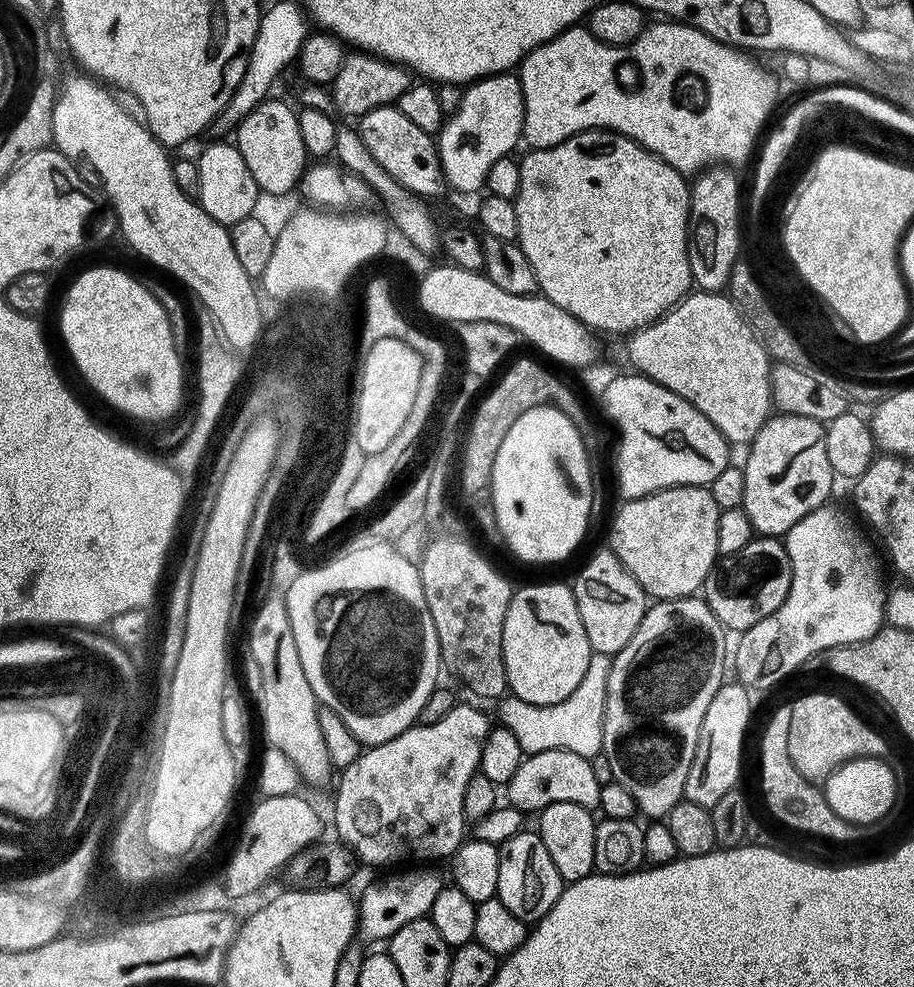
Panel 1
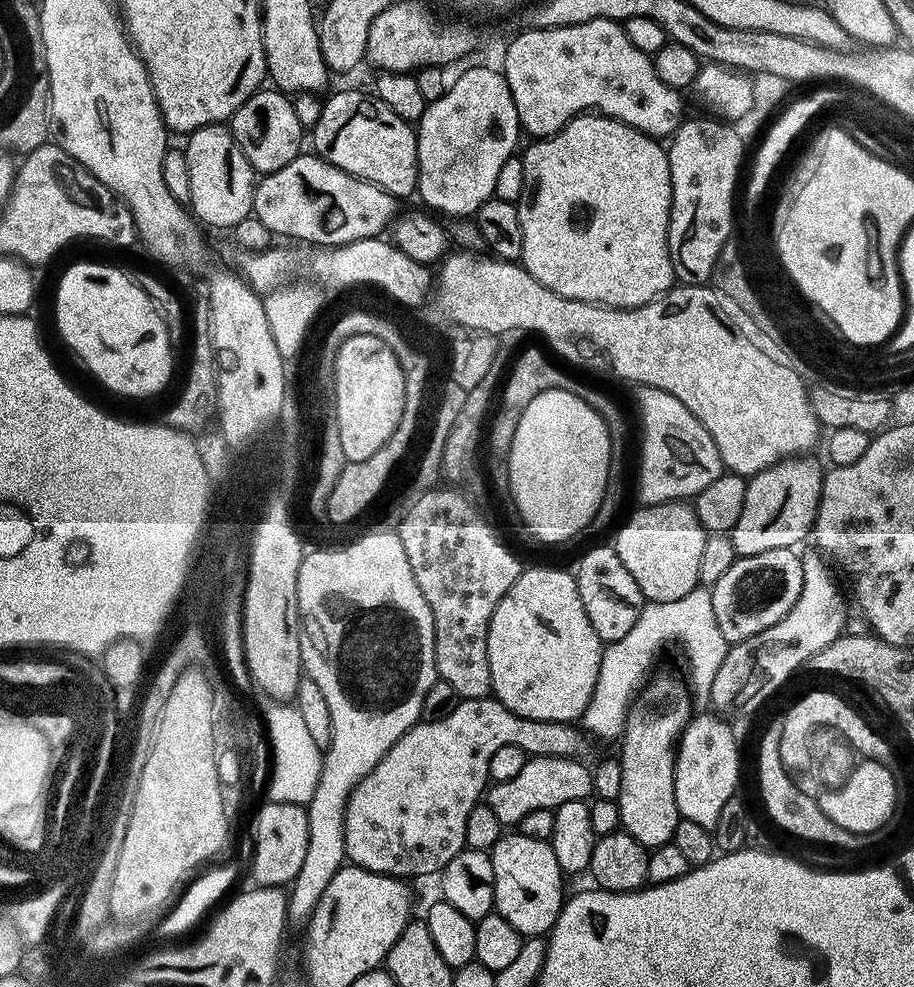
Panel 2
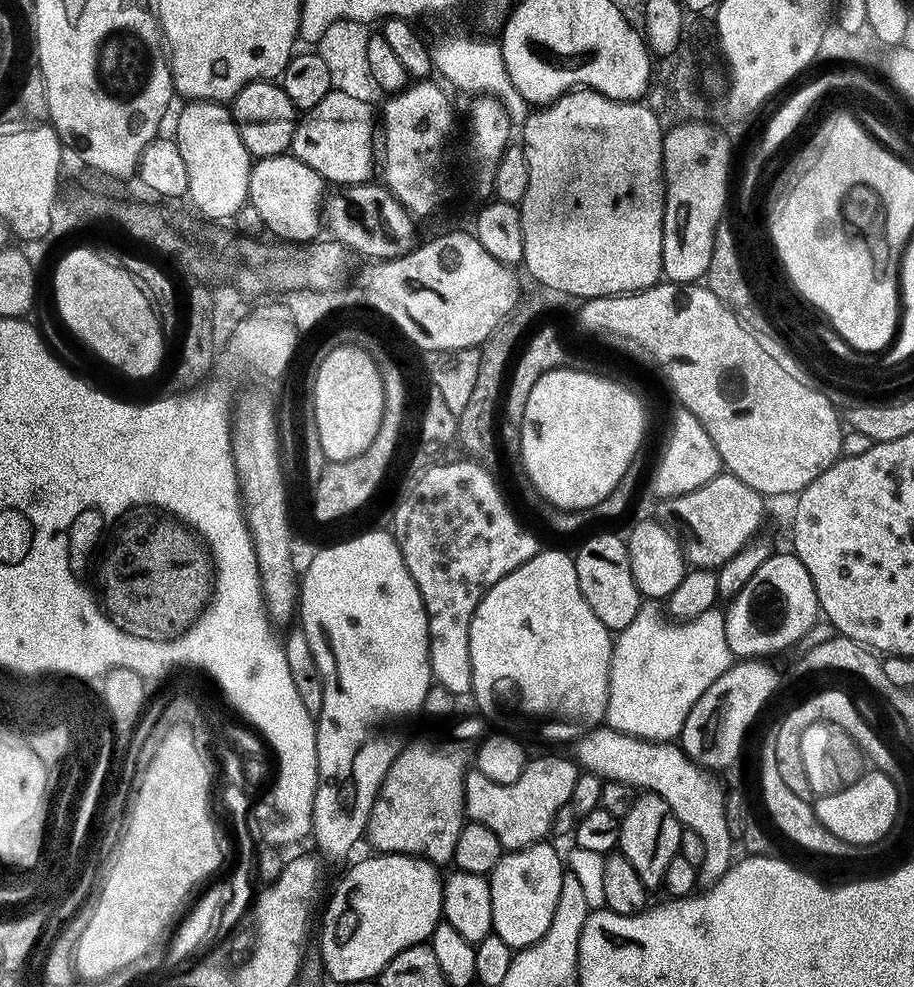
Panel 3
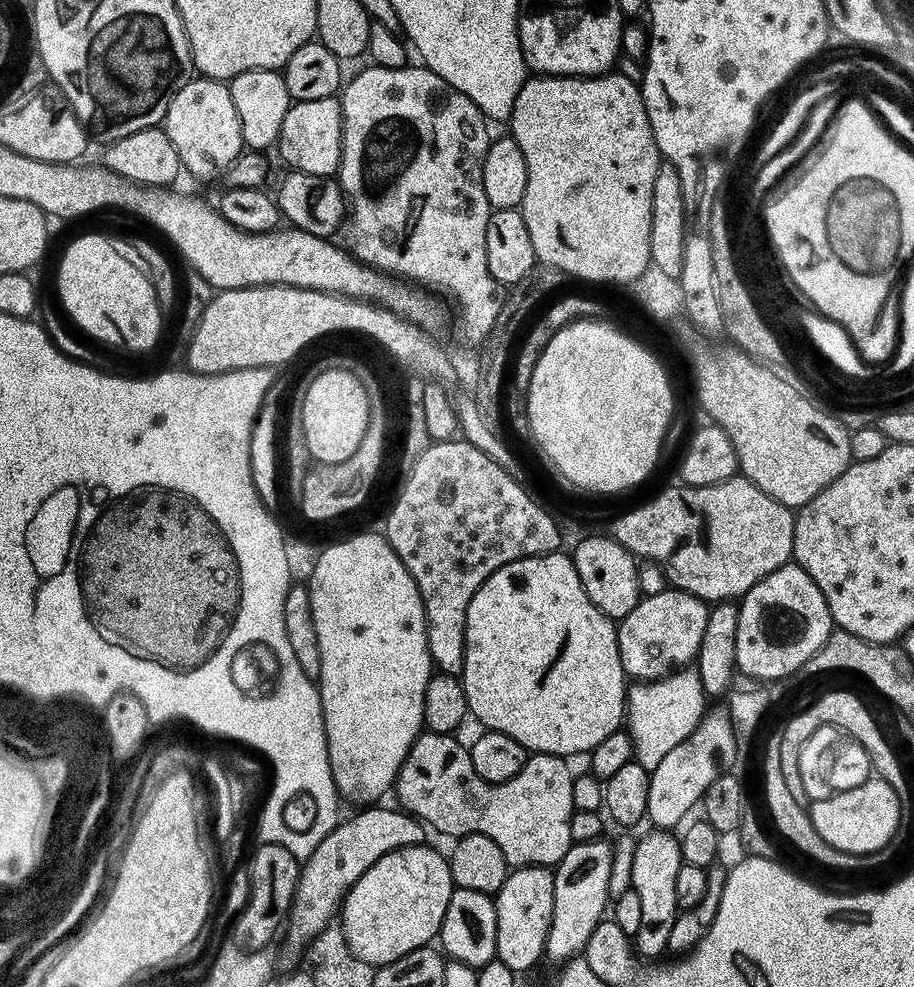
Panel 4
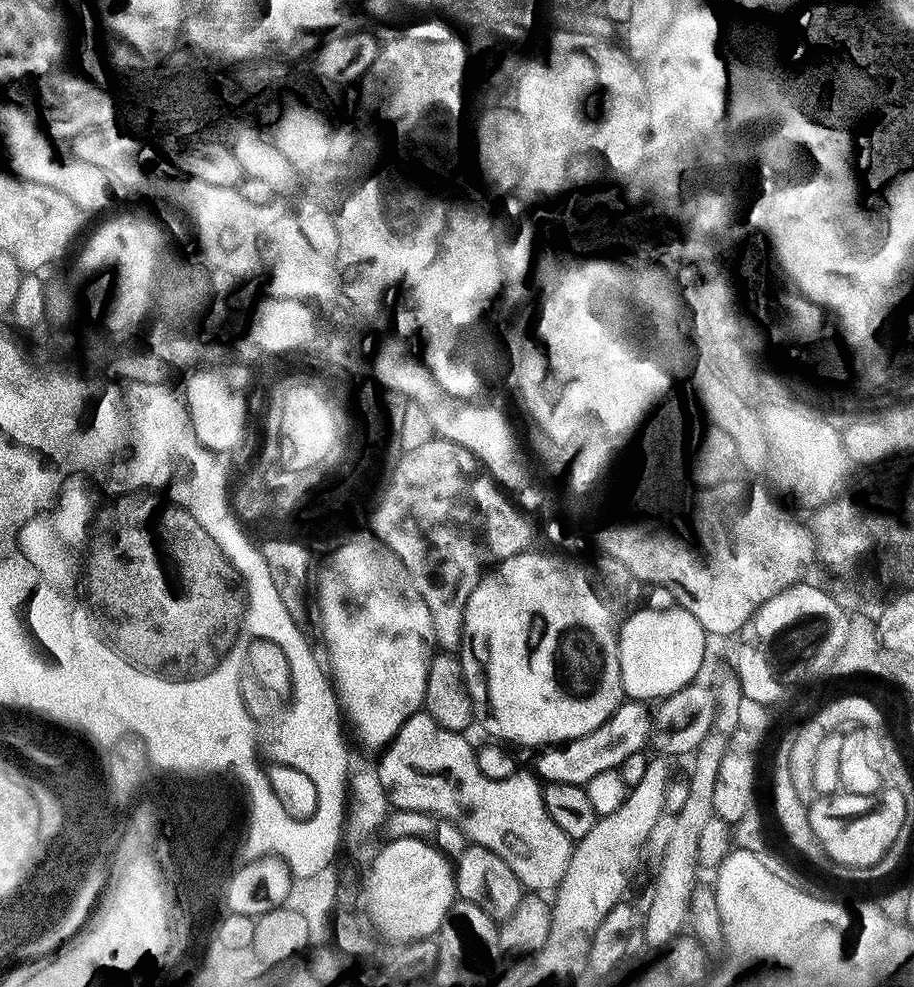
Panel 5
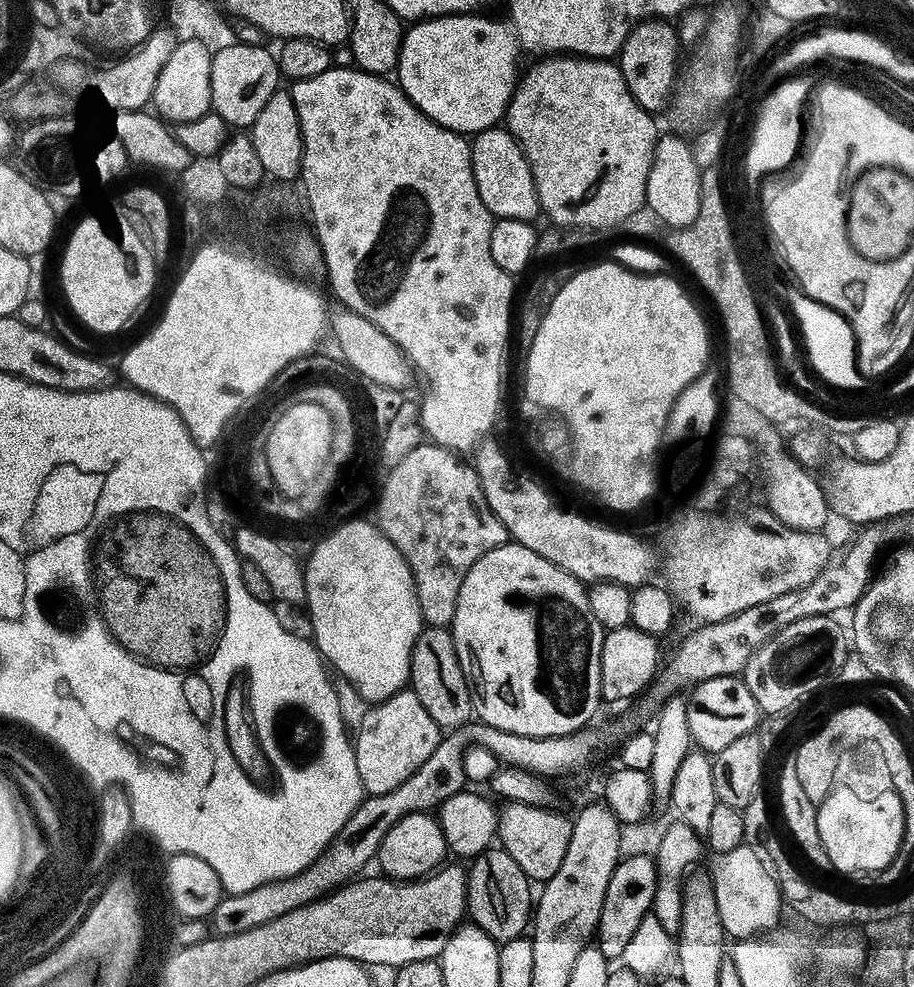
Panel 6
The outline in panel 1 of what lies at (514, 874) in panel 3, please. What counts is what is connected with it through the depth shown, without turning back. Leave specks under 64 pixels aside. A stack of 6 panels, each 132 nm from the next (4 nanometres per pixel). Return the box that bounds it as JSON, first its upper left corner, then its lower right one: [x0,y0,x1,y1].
[495,830,566,926]

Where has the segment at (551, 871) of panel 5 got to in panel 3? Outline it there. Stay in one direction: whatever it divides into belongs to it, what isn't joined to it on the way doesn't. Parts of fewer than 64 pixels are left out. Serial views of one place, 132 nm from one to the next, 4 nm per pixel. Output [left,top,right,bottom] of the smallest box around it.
[464,756,578,850]

